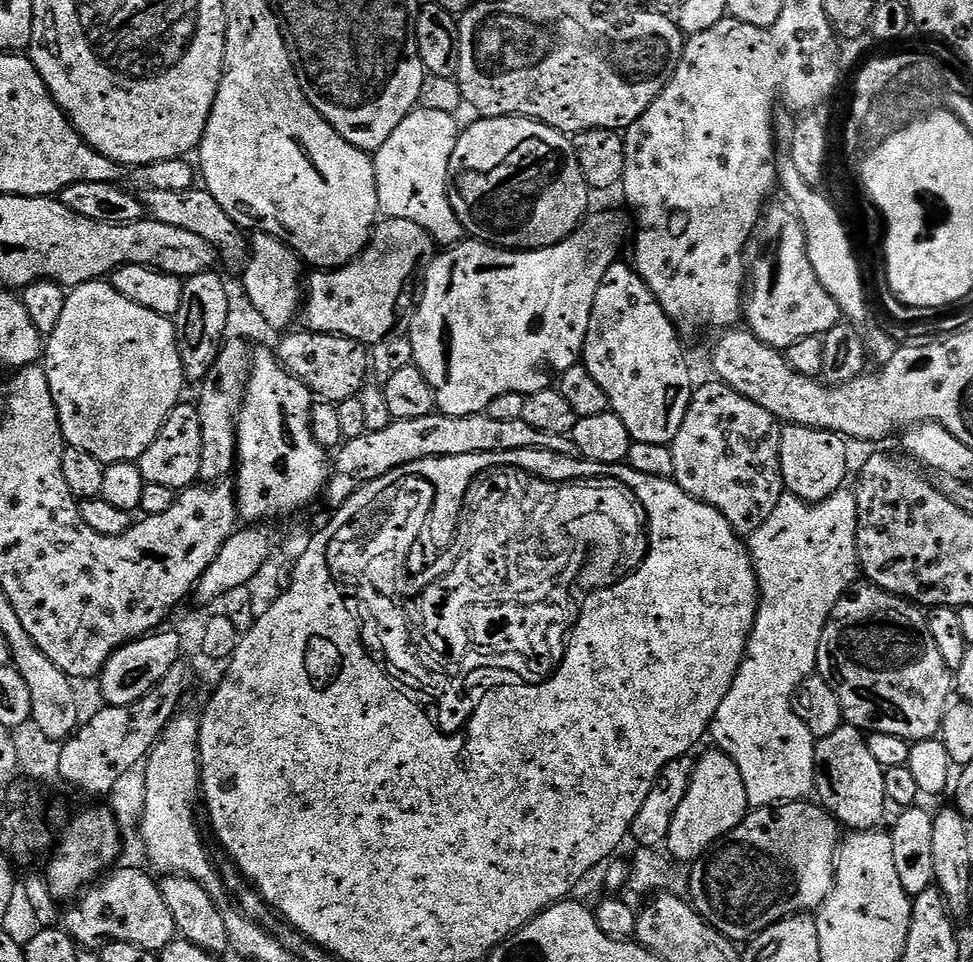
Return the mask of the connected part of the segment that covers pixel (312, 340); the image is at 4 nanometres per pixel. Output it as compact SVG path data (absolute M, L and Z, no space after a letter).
M288 330L283 333L280 345L275 345L274 351L280 359L280 367L289 372L291 376L297 376L308 389L312 391L313 397L333 405L346 402L346 398L359 396L360 392L369 383L368 380L368 352L365 345L359 344L357 340L351 340L345 336L331 336L325 332L309 332L307 330Z

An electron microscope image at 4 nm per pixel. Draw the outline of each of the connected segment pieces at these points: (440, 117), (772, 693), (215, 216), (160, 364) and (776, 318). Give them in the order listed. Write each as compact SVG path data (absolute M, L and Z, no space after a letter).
M417 106L409 116L402 118L402 122L398 122L398 130L394 130L394 134L390 134L390 138L386 138L386 142L382 142L382 146L374 153L378 202L381 213L387 219L414 222L431 234L437 245L451 246L459 244L466 236L462 222L458 222L458 214L454 214L454 206L450 206L448 197L450 158L454 154L454 146L460 137L462 124L440 108L424 107Z
M841 490L817 504L808 504L802 498L786 494L778 502L778 506L774 506L774 514L770 514L770 518L766 518L766 522L762 522L762 526L758 526L758 530L754 530L754 534L747 537L748 552L752 555L752 565L756 571L758 586L760 587L760 605L756 611L756 621L752 627L752 633L748 639L748 649L744 652L744 661L740 663L740 669L734 678L734 686L730 686L730 694L726 694L726 698L722 698L722 706L718 706L718 714L714 714L712 719L710 740L712 736L713 742L716 743L713 745L719 751L727 754L734 762L734 766L738 766L738 774L742 774L742 782L746 782L746 798L749 809L771 808L774 804L791 804L794 800L804 800L813 795L816 786L814 754L816 753L817 739L810 734L810 730L806 730L806 722L802 722L802 718L798 718L798 714L794 714L792 695L796 687L806 677L816 672L818 642L822 642L822 630L826 626L836 603L844 597L844 593L853 584L857 583L858 577L861 575L858 546L856 545L857 538L858 502L856 501L856 493L852 490Z
M197 186L190 190L149 188L143 193L142 203L151 219L162 222L166 226L174 226L178 230L190 230L190 234L198 234L198 238L203 238L221 261L225 260L226 263L237 264L237 266L247 261L250 240L245 229L235 224L230 214L226 214L226 210L222 210L222 206L218 206L218 202L214 202L214 198L203 187Z
M104 278L75 285L68 292L62 319L46 338L42 367L46 382L50 382L65 445L94 454L106 466L139 461L146 446L162 430L170 410L181 403L180 395L186 387L175 323L167 316L154 314L154 310L146 310L146 306L138 306L138 302L130 302L130 298L122 298Z
M765 207L754 226L746 249L746 303L742 313L747 331L753 332L758 339L771 348L789 348L798 338L811 336L823 337L835 324L841 323L842 313L839 306L826 294L814 266L810 266L808 247L804 237L804 227L787 207Z

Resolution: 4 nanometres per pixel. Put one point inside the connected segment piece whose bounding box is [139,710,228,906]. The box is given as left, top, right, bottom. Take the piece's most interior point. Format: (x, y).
(173, 844)

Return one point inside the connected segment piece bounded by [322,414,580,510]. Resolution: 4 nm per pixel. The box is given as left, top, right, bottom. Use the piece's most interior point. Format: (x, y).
(360, 460)

